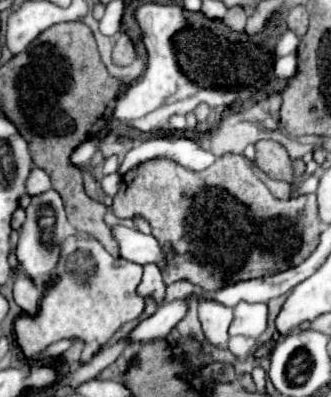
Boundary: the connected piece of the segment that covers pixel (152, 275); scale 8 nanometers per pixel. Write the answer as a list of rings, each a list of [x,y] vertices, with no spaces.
[[[147,264],[147,270],[143,272],[143,282],[139,286],[139,294],[147,294],[147,298],[155,300],[161,300],[165,296],[165,284],[157,264]]]

